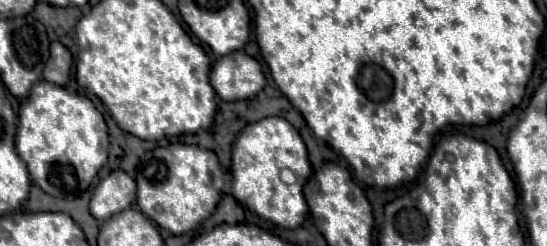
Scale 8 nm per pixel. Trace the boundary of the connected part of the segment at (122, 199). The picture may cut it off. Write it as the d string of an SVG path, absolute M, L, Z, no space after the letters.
M113 170L97 184L91 196L91 214L101 222L113 216L115 212L133 206L135 186L135 180L127 172Z

